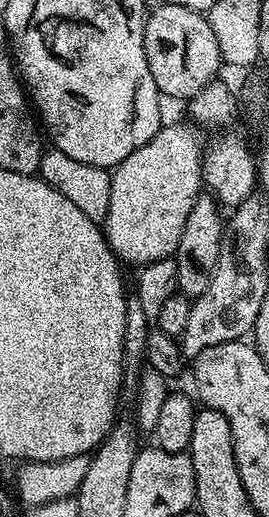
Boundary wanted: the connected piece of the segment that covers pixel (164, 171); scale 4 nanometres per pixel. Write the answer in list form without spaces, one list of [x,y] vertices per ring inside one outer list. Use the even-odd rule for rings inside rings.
[[[165,123],[160,131],[146,142],[146,146],[138,146],[130,158],[123,160],[111,169],[110,198],[106,218],[102,221],[104,239],[112,248],[117,261],[125,265],[143,266],[150,262],[158,262],[175,257],[178,250],[178,238],[182,238],[182,226],[186,226],[186,217],[190,215],[190,206],[202,194],[204,183],[204,153],[200,148],[200,136],[191,123]]]

